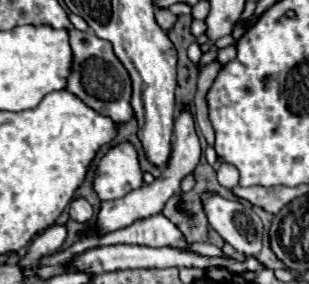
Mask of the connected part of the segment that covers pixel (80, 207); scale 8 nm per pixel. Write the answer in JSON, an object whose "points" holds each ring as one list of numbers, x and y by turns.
{"points":[[84,198,72,200,72,204,70,204,70,218,80,222,80,224,90,222,92,220,92,206]]}

